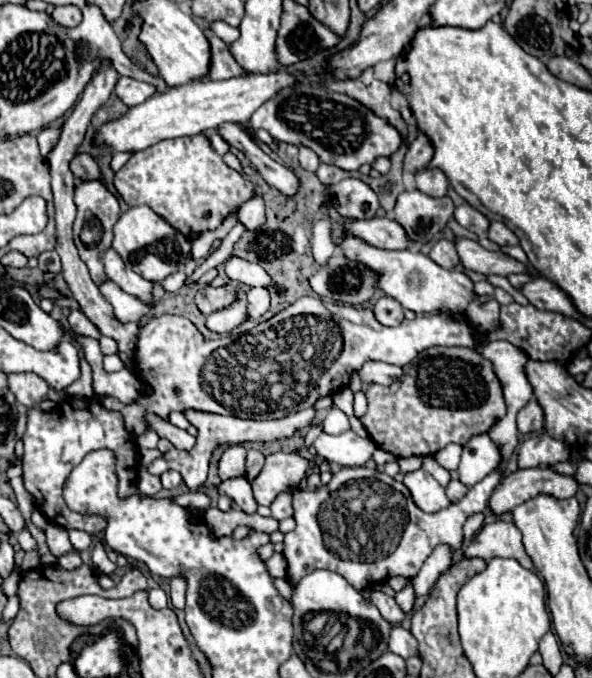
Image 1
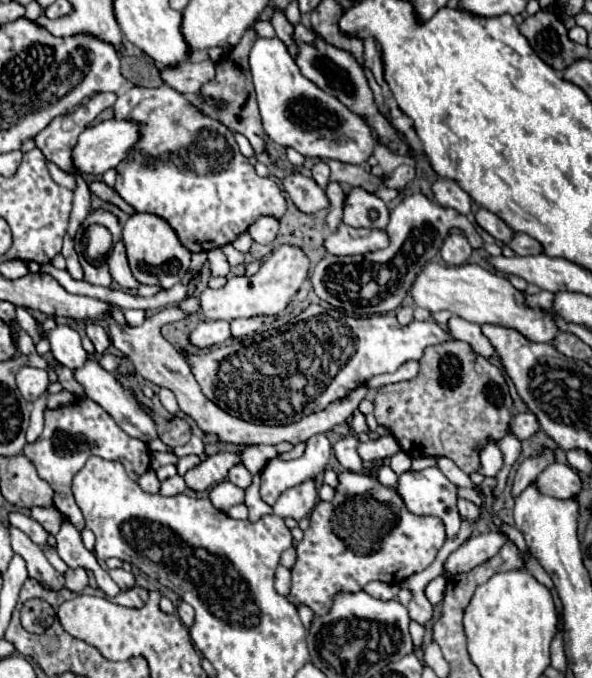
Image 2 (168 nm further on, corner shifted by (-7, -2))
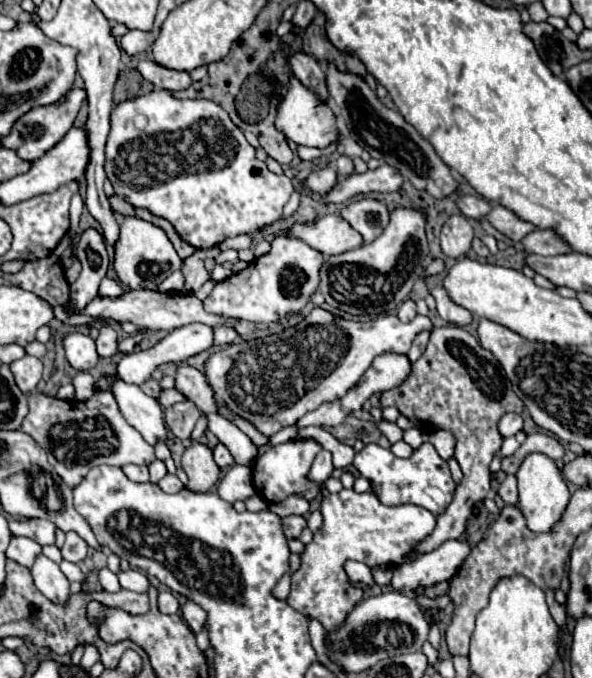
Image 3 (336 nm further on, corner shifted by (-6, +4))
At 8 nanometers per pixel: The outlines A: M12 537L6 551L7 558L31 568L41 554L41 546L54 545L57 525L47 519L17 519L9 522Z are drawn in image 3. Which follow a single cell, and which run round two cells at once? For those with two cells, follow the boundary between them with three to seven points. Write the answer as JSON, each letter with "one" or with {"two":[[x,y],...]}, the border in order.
{"A":{"two":[[13,536],[26,536],[33,539],[40,546]]}}

